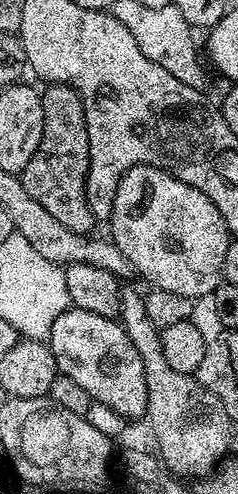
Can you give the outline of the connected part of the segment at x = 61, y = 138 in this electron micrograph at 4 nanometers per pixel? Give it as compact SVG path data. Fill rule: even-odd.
M50 84L42 92L44 106L44 134L32 162L20 173L24 190L68 230L93 233L96 221L88 206L86 179L90 169L88 126L84 122L84 106L75 88L68 84Z

